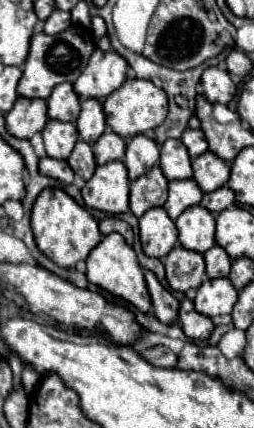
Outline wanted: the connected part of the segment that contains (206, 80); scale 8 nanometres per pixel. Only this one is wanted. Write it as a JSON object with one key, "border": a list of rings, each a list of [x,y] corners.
{"border":[[[207,68],[201,74],[201,86],[203,86],[203,96],[215,104],[229,104],[237,92],[237,86],[233,84],[231,76],[227,70],[221,68]]]}

